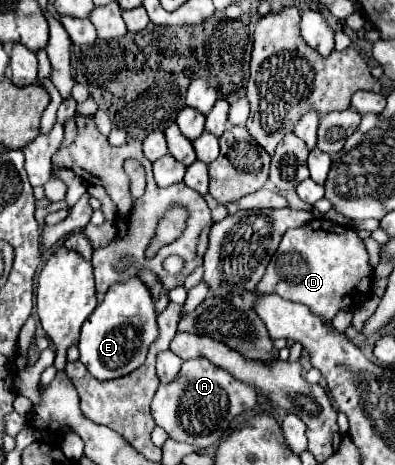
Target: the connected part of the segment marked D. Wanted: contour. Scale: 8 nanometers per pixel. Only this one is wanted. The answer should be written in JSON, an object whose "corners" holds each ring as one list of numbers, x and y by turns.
{"corners":[[313,219,303,227,297,229,289,229,283,239,281,245,277,249,277,253,271,257,267,271,263,275,263,279,257,285,259,293,277,293,283,299,291,299,297,303,307,305,315,315,331,321,333,315,343,309,353,305,355,301,359,303,369,291,371,291,371,267,369,267,369,255,365,249,363,239,357,235,355,229,349,229,345,225,339,225,327,219]]}

